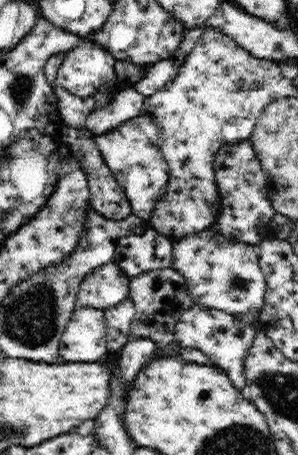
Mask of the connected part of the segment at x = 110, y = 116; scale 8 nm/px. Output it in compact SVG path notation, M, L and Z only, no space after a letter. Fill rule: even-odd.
M121 85L105 108L95 110L87 116L85 128L98 136L115 129L124 121L142 116L145 98L133 85Z

